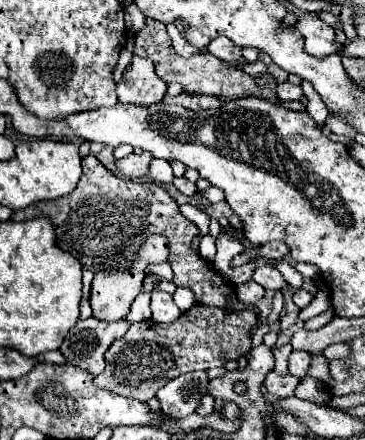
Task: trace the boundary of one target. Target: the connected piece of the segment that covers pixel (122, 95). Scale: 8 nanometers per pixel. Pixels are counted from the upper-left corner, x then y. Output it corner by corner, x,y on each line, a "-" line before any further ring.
134,57
124,69
118,81
118,101
134,105
152,105
162,101
166,83
154,73
154,65
148,59

